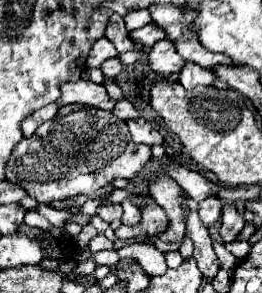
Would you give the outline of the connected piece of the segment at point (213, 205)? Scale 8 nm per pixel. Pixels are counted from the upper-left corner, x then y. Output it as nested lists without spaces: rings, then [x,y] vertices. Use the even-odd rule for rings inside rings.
[[[207,198],[199,204],[199,216],[207,226],[213,226],[221,218],[221,200],[217,198]]]

